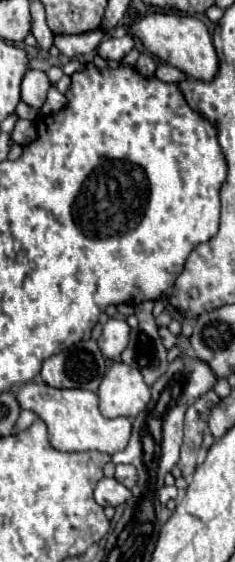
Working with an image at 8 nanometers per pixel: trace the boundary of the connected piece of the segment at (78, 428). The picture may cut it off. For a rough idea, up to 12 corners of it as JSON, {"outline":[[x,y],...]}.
{"outline":[[18,387],[60,451],[122,451],[128,417],[108,419],[88,389]]}

